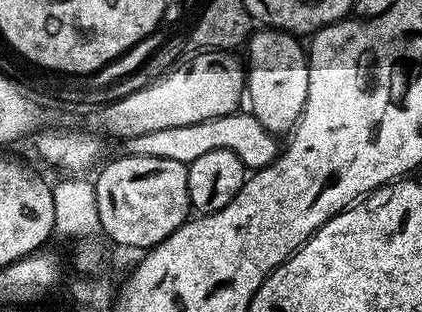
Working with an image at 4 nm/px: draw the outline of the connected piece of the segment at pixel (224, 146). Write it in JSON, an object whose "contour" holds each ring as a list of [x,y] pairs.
{"contour":[[[235,112],[228,116],[204,120],[200,124],[184,124],[184,128],[160,128],[160,132],[148,132],[144,136],[136,136],[125,143],[124,150],[126,154],[156,156],[160,160],[180,160],[187,164],[192,160],[200,160],[204,152],[227,150],[240,156],[247,171],[253,172],[273,164],[280,153],[278,142],[279,139],[269,134],[253,114]]]}

